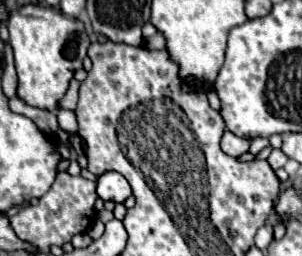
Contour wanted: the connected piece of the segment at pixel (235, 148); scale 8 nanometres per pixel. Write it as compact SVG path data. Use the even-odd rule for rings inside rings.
M226 131L226 133L222 135L220 147L222 147L222 151L224 151L226 155L238 157L238 155L242 155L242 153L248 151L250 141L248 141L248 139L242 139L242 137L238 137L238 135L234 135L232 131Z

